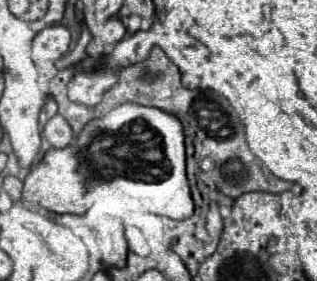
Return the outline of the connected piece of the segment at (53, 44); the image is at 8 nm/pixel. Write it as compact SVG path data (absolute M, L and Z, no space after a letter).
M61 24L47 26L33 38L33 60L55 62L67 52L69 42L71 42L71 34L65 26Z

